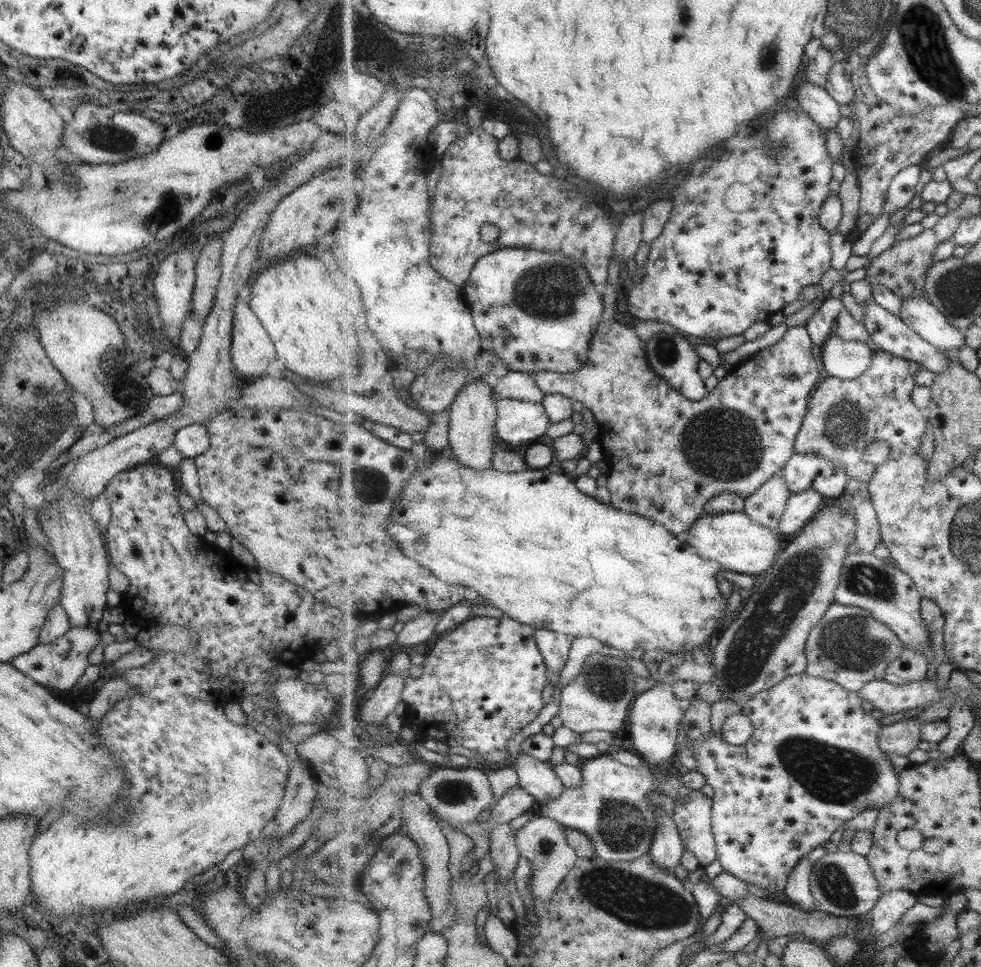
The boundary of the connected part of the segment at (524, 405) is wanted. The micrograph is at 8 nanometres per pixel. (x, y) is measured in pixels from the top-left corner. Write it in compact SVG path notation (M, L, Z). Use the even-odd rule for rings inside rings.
M499 399L498 436L508 446L536 443L553 424L545 404L518 399Z

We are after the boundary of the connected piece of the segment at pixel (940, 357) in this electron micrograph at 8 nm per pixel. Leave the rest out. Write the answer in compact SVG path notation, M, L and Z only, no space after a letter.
M874 298L868 300L867 311L865 314L868 334L877 343L880 349L886 352L895 354L903 359L913 360L922 364L925 369L934 373L941 373L942 371L949 369L950 357L946 355L945 351L942 351L937 346L934 346L931 342L928 342L923 336L916 333L912 327L908 326L902 317L890 312L887 308L884 308L881 304L874 301Z

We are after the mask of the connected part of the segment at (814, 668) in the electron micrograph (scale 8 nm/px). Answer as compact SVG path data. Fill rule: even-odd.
M836 603L823 620L818 623L818 626L812 630L808 639L807 650L808 674L834 680L852 691L861 691L872 681L884 680L892 664L901 659L907 649L904 641L896 634L895 629L878 620L873 612L865 608Z

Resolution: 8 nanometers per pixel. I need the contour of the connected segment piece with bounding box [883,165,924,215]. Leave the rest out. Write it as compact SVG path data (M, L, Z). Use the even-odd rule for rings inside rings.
M912 165L896 176L883 212L889 215L896 214L898 210L908 208L912 204L912 200L918 194L918 186L922 183L923 169L922 165Z

